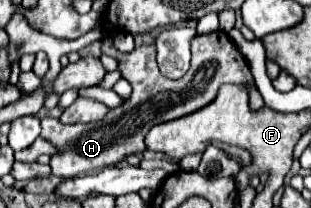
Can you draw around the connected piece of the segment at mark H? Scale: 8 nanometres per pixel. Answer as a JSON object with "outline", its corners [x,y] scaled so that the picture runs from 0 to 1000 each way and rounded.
{"outline":[[[717,149],[666,159],[666,168],[627,168],[614,197],[614,322],[595,351],[595,370],[556,389],[518,361],[498,293],[498,226],[460,216],[428,236],[421,255],[389,255],[370,236],[357,168],[338,168],[325,188],[325,245],[331,264],[350,264],[376,284],[389,361],[421,399],[428,447],[421,466],[376,524],[357,524],[338,572],[312,591],[248,591],[248,601],[203,601],[190,572],[132,572],[132,659],[158,668],[170,697],[196,716],[190,745],[164,755],[164,822],[183,851],[248,851],[273,832],[305,832],[312,813],[357,803],[402,764],[408,745],[441,745],[466,726],[466,649],[473,630],[505,601],[550,572],[569,572],[595,553],[601,534],[627,534],[640,514],[659,514],[678,495],[698,457],[704,409],[717,399],[801,399],[801,505],[807,524],[833,524],[846,505],[846,476],[826,428],[814,428],[814,370],[794,313],[794,284],[743,216],[736,178]]]}

